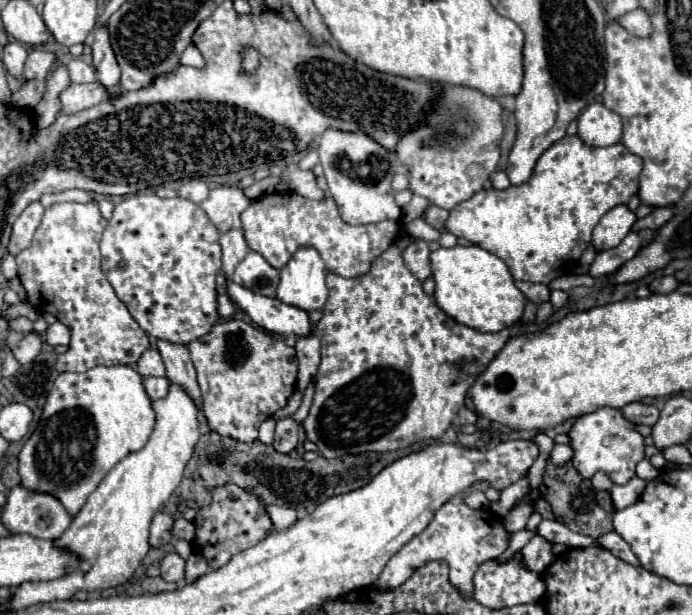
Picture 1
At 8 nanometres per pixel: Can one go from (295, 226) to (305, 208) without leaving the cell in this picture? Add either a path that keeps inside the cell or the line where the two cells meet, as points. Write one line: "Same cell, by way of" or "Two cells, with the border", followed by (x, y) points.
Same cell, by way of (295, 225)

